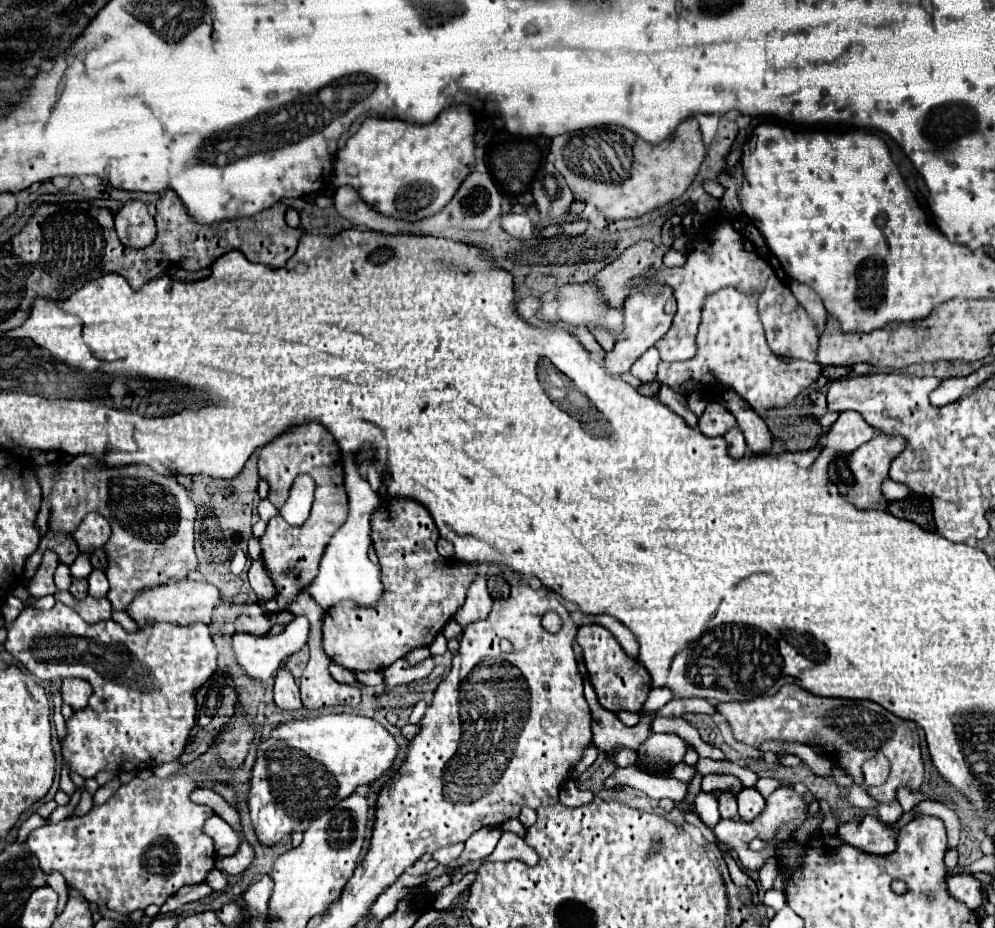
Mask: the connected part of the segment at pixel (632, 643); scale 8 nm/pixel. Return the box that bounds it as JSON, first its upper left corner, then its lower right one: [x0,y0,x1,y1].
[595,615,639,657]

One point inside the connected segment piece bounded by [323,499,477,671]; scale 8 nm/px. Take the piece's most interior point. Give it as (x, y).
(422, 590)

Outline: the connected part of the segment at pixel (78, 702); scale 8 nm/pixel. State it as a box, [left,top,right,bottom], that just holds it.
[61,677,93,711]

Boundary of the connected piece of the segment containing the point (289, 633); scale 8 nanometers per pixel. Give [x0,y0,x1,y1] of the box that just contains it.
[233,617,309,679]

